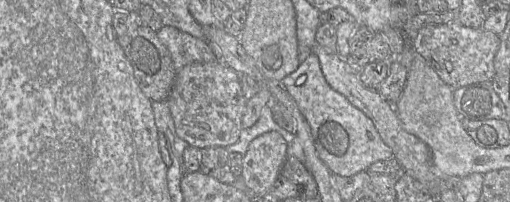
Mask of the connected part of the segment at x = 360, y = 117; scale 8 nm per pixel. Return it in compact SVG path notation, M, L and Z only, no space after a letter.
M311 53L302 61L294 72L281 81L281 85L296 101L300 112L307 120L317 154L333 175L350 177L361 171L368 171L374 162L393 157L392 149L382 140L373 121L327 83L315 54Z

